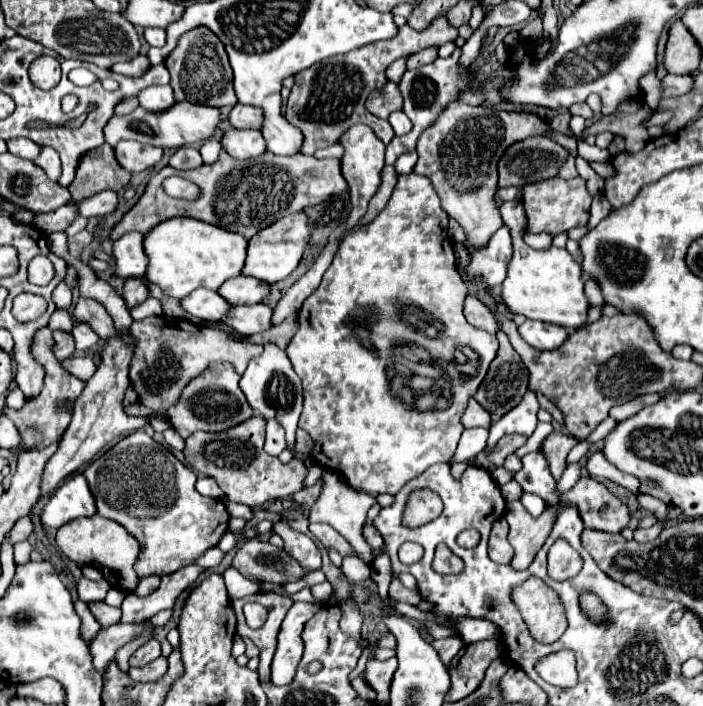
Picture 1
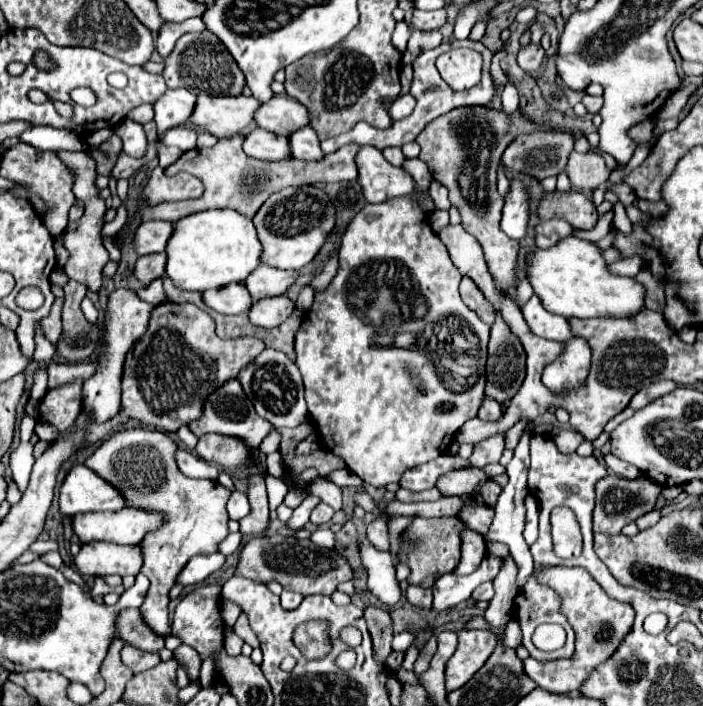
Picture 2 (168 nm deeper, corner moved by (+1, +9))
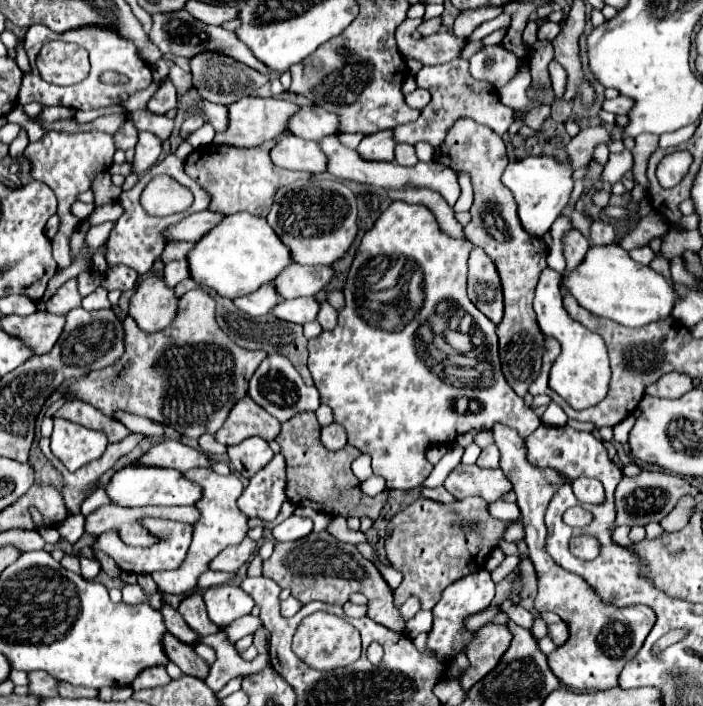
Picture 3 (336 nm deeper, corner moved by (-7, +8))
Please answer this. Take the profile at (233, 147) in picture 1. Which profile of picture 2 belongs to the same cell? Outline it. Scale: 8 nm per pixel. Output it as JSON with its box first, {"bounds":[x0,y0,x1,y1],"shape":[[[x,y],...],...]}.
{"bounds":[243,128,289,160],"shape":[[[253,128],[245,134],[243,150],[247,156],[259,160],[281,160],[289,156],[287,136],[277,136],[265,128]]]}

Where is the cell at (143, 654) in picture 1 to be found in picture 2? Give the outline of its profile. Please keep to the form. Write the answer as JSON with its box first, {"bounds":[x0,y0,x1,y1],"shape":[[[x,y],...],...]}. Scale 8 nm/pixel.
{"bounds":[121,644,161,672],"shape":[[[125,644],[123,650],[121,650],[121,660],[123,664],[127,664],[133,672],[143,672],[143,670],[149,670],[153,666],[157,666],[161,660],[157,654],[153,652],[145,652],[145,650],[139,650],[131,644]]]}

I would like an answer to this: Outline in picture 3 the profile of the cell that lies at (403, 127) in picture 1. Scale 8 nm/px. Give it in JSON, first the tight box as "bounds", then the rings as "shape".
{"bounds":[405,87,431,109],"shape":[[[417,87],[413,93],[409,93],[409,95],[405,97],[407,105],[413,107],[413,109],[423,109],[423,107],[429,103],[429,99],[431,99],[429,91],[427,91],[427,89],[419,89],[419,87]]]}

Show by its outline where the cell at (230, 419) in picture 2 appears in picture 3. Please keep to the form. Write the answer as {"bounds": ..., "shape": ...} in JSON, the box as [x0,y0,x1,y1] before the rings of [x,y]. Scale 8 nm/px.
{"bounds":[215,397,279,445],"shape":[[[251,397],[241,399],[229,413],[225,425],[215,433],[215,439],[223,445],[237,445],[245,437],[263,437],[271,441],[279,433],[279,421],[261,409]]]}

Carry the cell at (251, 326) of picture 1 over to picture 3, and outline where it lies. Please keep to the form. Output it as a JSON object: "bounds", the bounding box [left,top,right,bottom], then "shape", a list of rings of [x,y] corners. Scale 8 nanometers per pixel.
{"bounds":[273,297,319,325],"shape":[[[315,297],[281,301],[281,305],[277,305],[277,309],[273,309],[273,315],[281,317],[285,321],[291,321],[291,323],[299,323],[299,325],[315,321],[317,313],[319,313],[319,301]]]}

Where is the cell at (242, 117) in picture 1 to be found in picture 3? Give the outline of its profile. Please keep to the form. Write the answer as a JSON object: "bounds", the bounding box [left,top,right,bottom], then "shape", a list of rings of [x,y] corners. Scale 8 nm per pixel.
{"bounds":[289,105,339,141],"shape":[[[305,105],[289,123],[289,131],[307,141],[321,141],[327,135],[339,133],[339,117],[319,105]]]}

